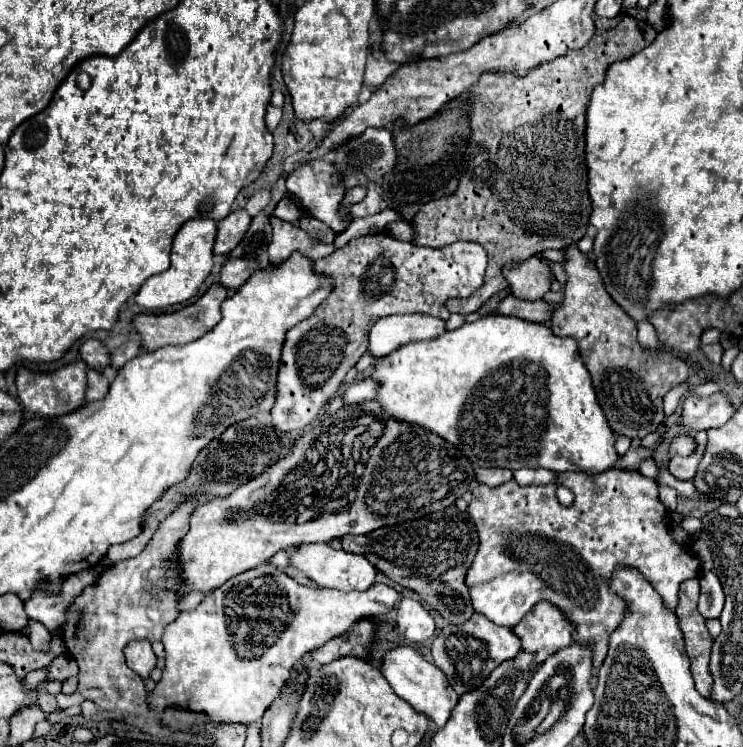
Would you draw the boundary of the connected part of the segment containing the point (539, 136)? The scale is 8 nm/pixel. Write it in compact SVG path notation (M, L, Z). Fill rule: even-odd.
M618 13L612 19L596 17L596 33L584 49L570 51L566 57L544 63L538 69L532 69L526 77L512 77L510 73L484 73L470 89L468 121L472 133L466 143L466 167L458 189L448 197L440 197L436 201L428 201L428 205L422 205L420 213L416 213L416 217L410 221L414 229L412 245L444 247L462 239L480 243L488 253L482 289L468 299L448 299L446 309L450 313L474 313L494 293L506 289L508 283L502 279L502 267L508 261L526 261L528 257L546 249L570 247L584 237L592 213L586 169L586 107L592 89L604 83L610 63L636 55L654 39L656 31L652 25L648 21L638 21L628 13Z

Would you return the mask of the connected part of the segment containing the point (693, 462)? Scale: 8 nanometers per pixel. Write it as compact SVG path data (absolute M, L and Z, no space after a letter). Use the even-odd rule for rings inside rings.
M706 431L696 433L696 441L698 441L698 445L696 445L696 449L694 449L692 455L688 455L688 457L672 457L672 459L670 459L668 469L670 469L670 473L672 473L676 479L682 479L682 481L694 479L696 467L698 467L698 463L700 463L700 453L702 453L704 443L706 443Z

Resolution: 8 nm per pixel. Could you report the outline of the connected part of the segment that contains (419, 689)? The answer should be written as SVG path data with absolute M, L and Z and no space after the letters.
M396 647L386 653L382 675L388 679L394 693L398 693L404 701L408 701L418 713L424 713L428 719L436 723L436 727L444 727L452 709L458 703L458 695L448 683L446 675L432 663L424 661L412 647Z

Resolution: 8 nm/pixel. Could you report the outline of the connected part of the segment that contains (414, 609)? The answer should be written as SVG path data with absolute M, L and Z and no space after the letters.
M404 597L398 605L398 629L410 641L426 641L434 635L434 619L418 601Z

